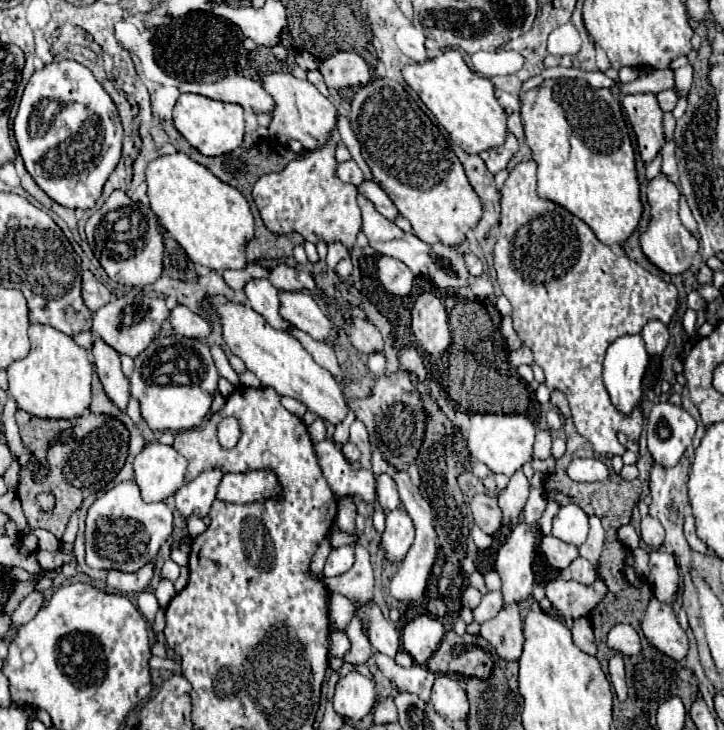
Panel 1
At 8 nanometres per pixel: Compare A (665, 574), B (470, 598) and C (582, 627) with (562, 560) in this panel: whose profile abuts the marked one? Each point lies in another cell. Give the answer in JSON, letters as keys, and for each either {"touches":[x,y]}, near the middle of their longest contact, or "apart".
{"A":"apart","B":"apart","C":"apart"}

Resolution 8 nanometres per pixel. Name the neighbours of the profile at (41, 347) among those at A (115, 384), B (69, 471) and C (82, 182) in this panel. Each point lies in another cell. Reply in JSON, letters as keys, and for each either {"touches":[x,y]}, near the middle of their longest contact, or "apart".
{"A":{"touches":[91,360]},"B":{"touches":[51,419]},"C":"apart"}

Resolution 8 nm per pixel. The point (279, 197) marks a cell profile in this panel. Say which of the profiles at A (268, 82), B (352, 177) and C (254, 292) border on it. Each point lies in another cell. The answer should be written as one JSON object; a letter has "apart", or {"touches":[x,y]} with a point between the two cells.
{"A":{"touches":[318,147]},"B":{"touches":[341,179]},"C":"apart"}

